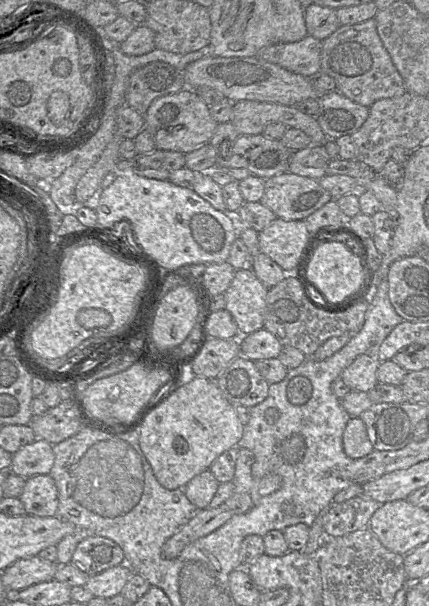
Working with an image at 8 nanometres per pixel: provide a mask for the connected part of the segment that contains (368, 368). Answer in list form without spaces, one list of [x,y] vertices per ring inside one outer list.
[[[373,353],[361,354],[342,371],[340,378],[351,391],[368,392],[378,383],[376,373],[379,364]]]

